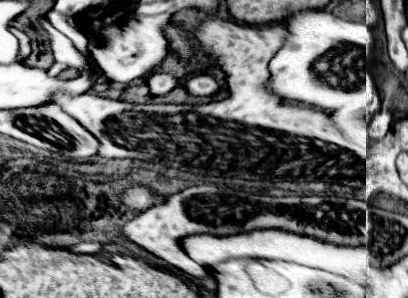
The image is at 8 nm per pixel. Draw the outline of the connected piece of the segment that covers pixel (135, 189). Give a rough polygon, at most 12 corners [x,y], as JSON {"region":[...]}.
{"region":[[130,185],[120,201],[134,213],[166,201],[144,185]]}

